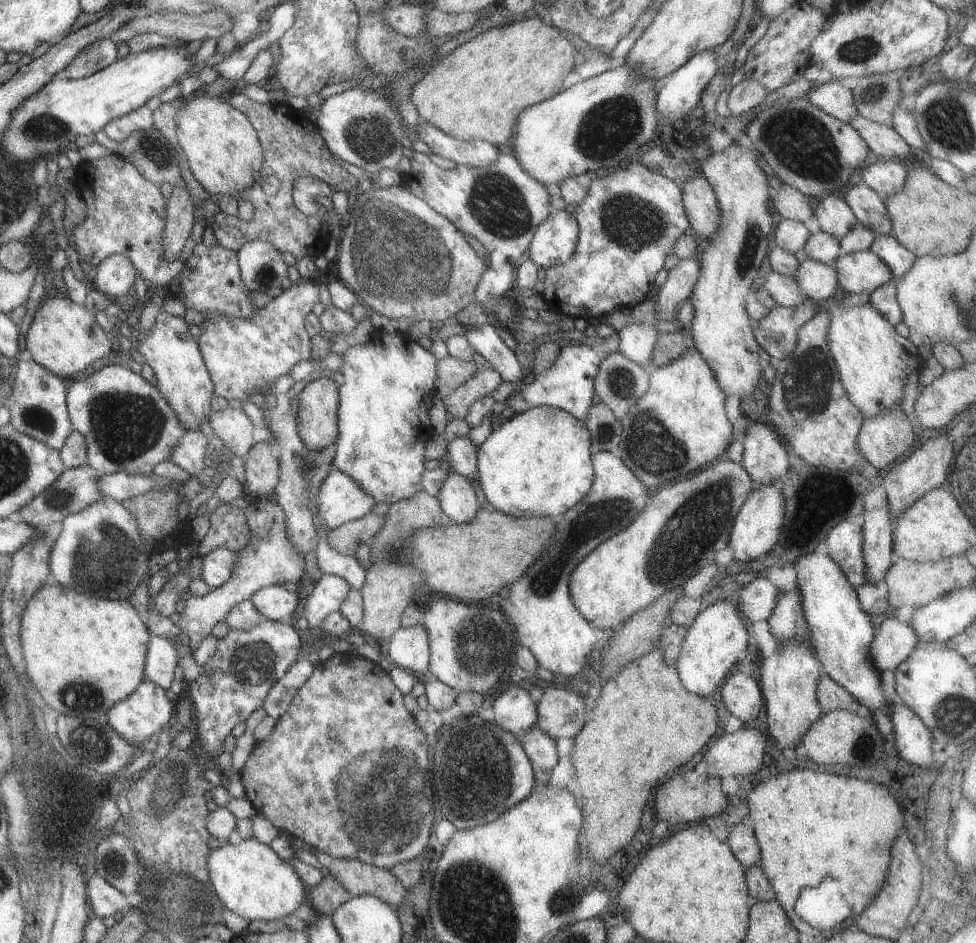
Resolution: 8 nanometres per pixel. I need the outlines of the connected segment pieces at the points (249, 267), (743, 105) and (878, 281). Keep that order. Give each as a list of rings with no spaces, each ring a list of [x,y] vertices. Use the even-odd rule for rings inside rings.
[[[249,241],[235,253],[240,279],[249,291],[265,292],[272,299],[290,285],[288,266],[281,253],[267,241]]]
[[[744,78],[730,88],[726,98],[728,111],[733,116],[739,116],[740,114],[747,113],[748,110],[755,109],[756,106],[763,106],[763,99],[768,92],[756,80]]]
[[[869,250],[841,253],[831,265],[836,272],[839,294],[869,294],[892,278],[889,267]]]

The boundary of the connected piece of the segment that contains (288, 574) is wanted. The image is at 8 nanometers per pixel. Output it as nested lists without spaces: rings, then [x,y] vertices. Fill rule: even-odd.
[[[273,494],[267,497],[246,496],[250,501],[245,506],[244,515],[250,530],[249,544],[235,554],[235,568],[229,578],[217,588],[210,589],[202,597],[190,595],[186,599],[185,608],[175,622],[180,628],[179,639],[184,641],[191,650],[194,649],[205,636],[210,634],[211,628],[221,621],[225,613],[243,599],[248,599],[253,592],[267,585],[280,585],[284,582],[297,583],[304,571],[303,557],[301,557],[287,540],[283,509],[276,504]]]

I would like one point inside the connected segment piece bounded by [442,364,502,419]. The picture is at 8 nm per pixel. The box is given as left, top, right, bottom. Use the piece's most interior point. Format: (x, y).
(484, 380)

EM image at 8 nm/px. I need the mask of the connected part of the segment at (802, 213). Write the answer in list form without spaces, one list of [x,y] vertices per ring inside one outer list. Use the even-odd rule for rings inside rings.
[[[782,183],[775,191],[773,206],[781,219],[793,219],[800,223],[807,222],[813,214],[805,195],[785,183]]]

